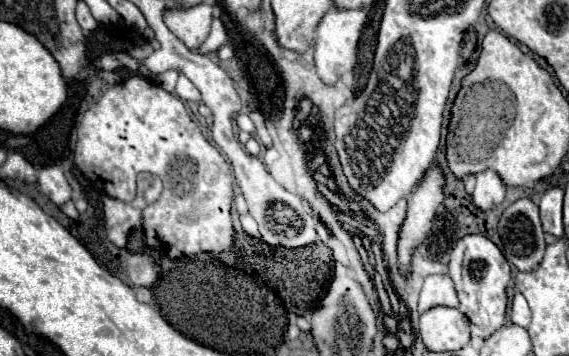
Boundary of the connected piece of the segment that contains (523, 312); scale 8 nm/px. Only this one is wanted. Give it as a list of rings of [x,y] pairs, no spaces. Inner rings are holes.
[[[520,292],[514,294],[514,300],[512,300],[512,316],[510,316],[510,320],[512,320],[514,324],[522,326],[522,328],[526,328],[524,324],[530,324],[530,308],[528,308],[526,298],[524,298]]]

